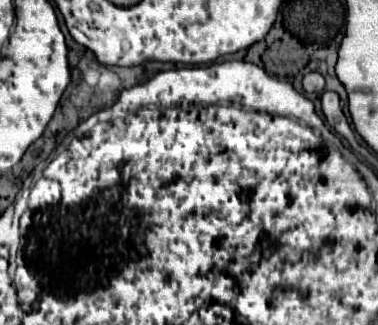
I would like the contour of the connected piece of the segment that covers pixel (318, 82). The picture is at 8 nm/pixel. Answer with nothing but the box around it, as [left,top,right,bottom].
[304,72,324,94]

